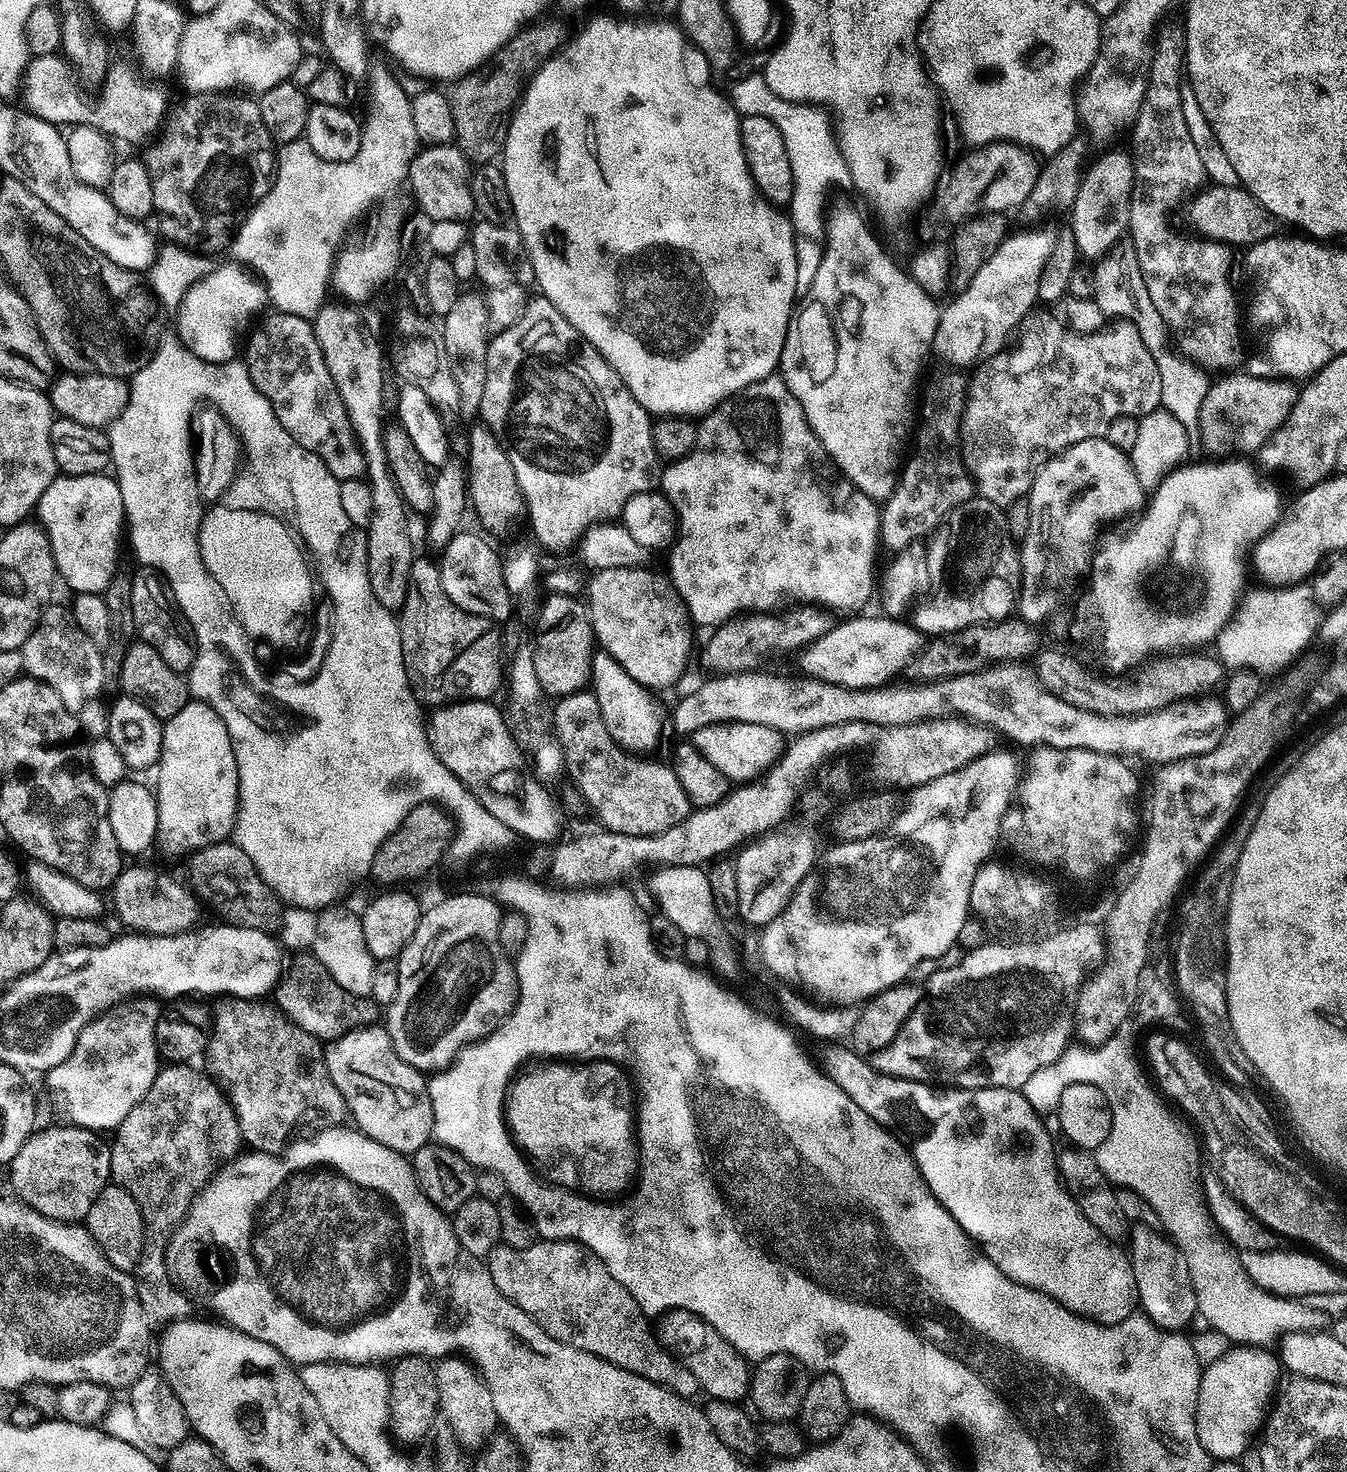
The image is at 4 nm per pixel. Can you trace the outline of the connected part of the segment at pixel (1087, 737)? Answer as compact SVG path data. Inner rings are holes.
M1009 662L985 668L983 672L971 672L945 680L915 682L916 684L889 682L883 688L847 688L803 674L775 676L772 672L756 672L757 670L716 674L708 678L712 680L698 685L693 692L686 693L677 702L676 709L670 712L670 724L685 734L697 732L710 724L757 724L770 726L785 734L799 734L846 722L906 726L923 720L943 720L945 716L959 716L985 724L1001 735L1004 733L1016 744L1094 750L1121 758L1141 756L1142 759L1154 763L1154 766L1168 764L1172 760L1184 760L1187 756L1206 754L1217 748L1228 733L1229 708L1223 699L1216 697L1215 700L1215 695L1212 694L1201 694L1191 700L1178 700L1156 712L1142 712L1139 716L1103 716L1090 710L1082 710L1078 706L1070 706L1070 702L1062 702L1062 698L1050 694L1039 685L1031 667L1024 667L1028 666L1020 662Z

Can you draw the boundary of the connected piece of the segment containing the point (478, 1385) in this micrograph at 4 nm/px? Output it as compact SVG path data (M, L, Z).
M452 1354L439 1361L436 1381L440 1399L438 1412L443 1423L452 1427L452 1433L456 1435L461 1445L469 1449L470 1447L483 1449L492 1437L497 1435L498 1421L494 1410L494 1398L490 1398L490 1390L484 1384L480 1373L467 1359Z

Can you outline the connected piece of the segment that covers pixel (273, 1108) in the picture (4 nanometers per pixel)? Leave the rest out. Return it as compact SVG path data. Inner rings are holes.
M237 996L235 998L221 999L217 1004L220 1005L215 1005L212 1013L212 1033L208 1039L206 1049L206 1061L208 1060L206 1071L208 1075L215 1080L220 1091L224 1093L224 1097L232 1104L234 1114L240 1123L240 1134L243 1143L247 1145L249 1149L260 1152L277 1153L289 1143L290 1137L293 1135L291 1132L294 1131L299 1124L312 1124L315 1120L324 1120L320 1122L328 1126L340 1126L345 1123L346 1109L344 1107L344 1099L342 1098L342 1094L338 1094L338 1086L334 1086L334 1082L326 1070L326 1062L324 1061L326 1048L317 1036L311 1036L306 1030L302 1030L302 1026L295 1024L286 1013L281 1012L280 1009L276 1007L275 1003L269 1002L264 998L247 1000L246 998Z

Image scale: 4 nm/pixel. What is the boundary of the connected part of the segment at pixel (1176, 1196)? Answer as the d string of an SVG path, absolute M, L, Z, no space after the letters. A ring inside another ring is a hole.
M1120 1038L1107 1040L1099 1046L1070 1046L1050 1066L1042 1066L1042 1070L1034 1070L1030 1078L1026 1078L1023 1094L1026 1102L1034 1106L1034 1110L1041 1114L1055 1113L1062 1098L1062 1090L1071 1084L1093 1084L1104 1091L1108 1099L1108 1106L1112 1110L1112 1129L1102 1142L1100 1148L1095 1149L1094 1155L1102 1174L1112 1181L1113 1185L1137 1191L1146 1202L1154 1208L1160 1219L1160 1228L1174 1241L1176 1249L1186 1258L1186 1270L1190 1270L1190 1282L1196 1299L1196 1310L1199 1319L1205 1320L1207 1327L1220 1331L1228 1341L1236 1346L1272 1346L1291 1332L1323 1332L1329 1327L1330 1316L1322 1309L1312 1309L1311 1303L1303 1299L1288 1299L1286 1296L1276 1296L1259 1288L1251 1280L1250 1274L1243 1269L1237 1249L1229 1243L1208 1209L1204 1199L1204 1185L1202 1183L1202 1152L1196 1144L1180 1129L1180 1124L1164 1109L1165 1101L1158 1095L1157 1089L1151 1083L1140 1080L1140 1072L1136 1068L1120 1068L1120 1060L1128 1056ZM1128 1088L1136 1097L1132 1105L1128 1105Z

